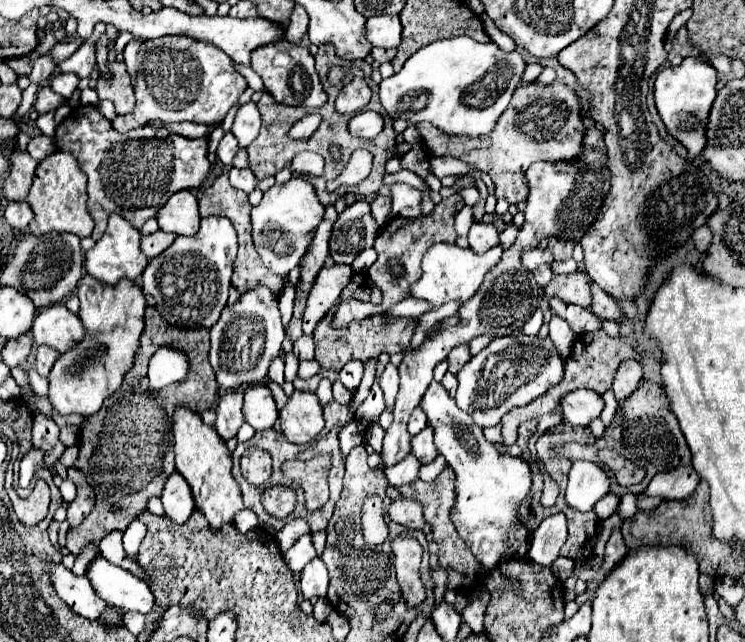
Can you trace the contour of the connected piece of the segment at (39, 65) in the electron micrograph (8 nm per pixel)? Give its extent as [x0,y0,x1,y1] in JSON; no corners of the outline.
[30,55,56,85]

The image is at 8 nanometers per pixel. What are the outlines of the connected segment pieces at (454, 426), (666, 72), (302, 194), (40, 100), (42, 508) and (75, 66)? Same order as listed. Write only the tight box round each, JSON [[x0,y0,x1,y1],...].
[[422,383,532,575],[656,57,718,157],[252,177,324,277],[34,85,62,113],[6,473,50,525],[58,23,106,79]]

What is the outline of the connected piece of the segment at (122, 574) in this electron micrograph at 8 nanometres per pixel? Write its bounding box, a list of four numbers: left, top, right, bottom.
[88,557,154,615]

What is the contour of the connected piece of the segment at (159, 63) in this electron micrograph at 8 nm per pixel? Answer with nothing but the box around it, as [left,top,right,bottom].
[112,35,248,133]

